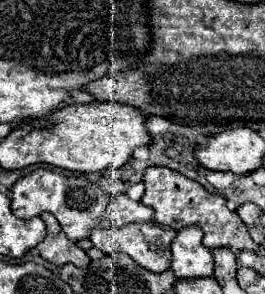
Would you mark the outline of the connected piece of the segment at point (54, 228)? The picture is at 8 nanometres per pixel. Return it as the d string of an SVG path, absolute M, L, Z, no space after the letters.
M49 212L41 214L43 222L47 224L47 236L43 242L37 244L39 254L55 264L55 266L63 266L63 264L73 264L77 268L85 268L89 264L89 258L85 254L85 250L81 250L75 242L71 242L65 232L61 230L61 226L57 224L55 216Z

